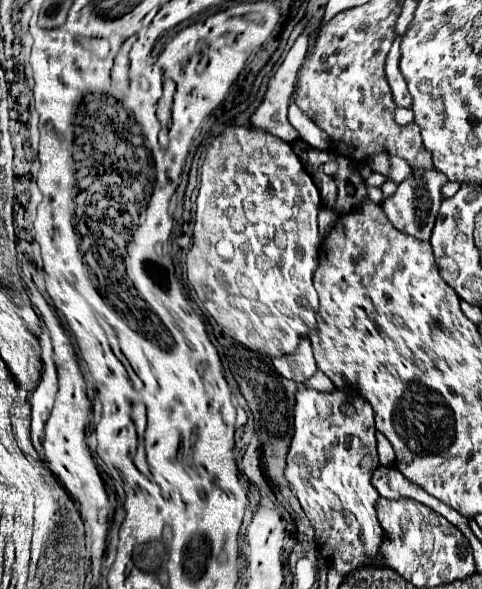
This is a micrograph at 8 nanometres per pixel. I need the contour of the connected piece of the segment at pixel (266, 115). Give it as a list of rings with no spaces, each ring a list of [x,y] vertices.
[[[304,30],[296,38],[296,42],[290,48],[290,52],[286,54],[284,62],[280,64],[276,74],[270,78],[268,90],[262,98],[262,104],[250,116],[250,124],[254,128],[262,128],[262,130],[282,138],[284,142],[294,142],[298,138],[298,132],[292,128],[292,124],[286,118],[286,110],[288,110],[288,100],[292,94],[296,70],[300,68],[306,48],[308,48],[308,34],[310,32]]]

